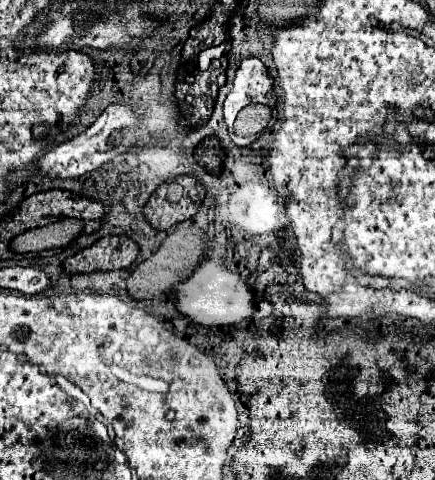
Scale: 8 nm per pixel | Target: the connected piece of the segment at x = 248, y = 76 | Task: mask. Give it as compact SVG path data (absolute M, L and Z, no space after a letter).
M245 58L237 68L235 82L231 92L225 98L225 122L233 128L233 122L241 108L253 102L269 104L269 96L273 90L273 78L267 72L267 66L259 58Z

